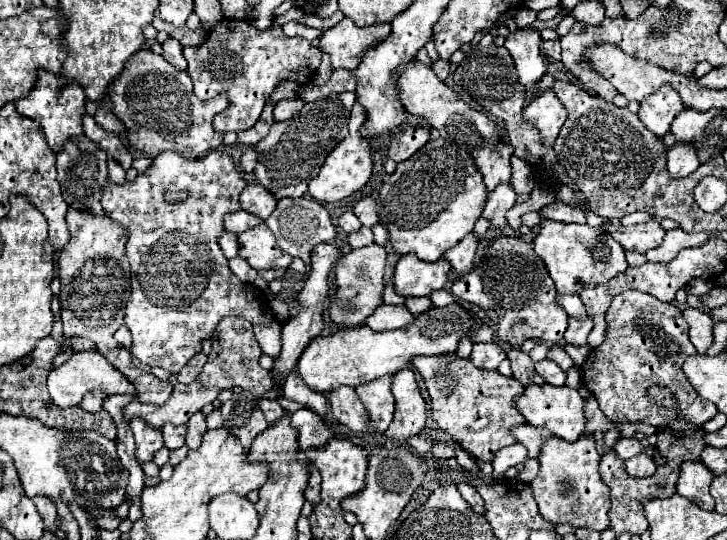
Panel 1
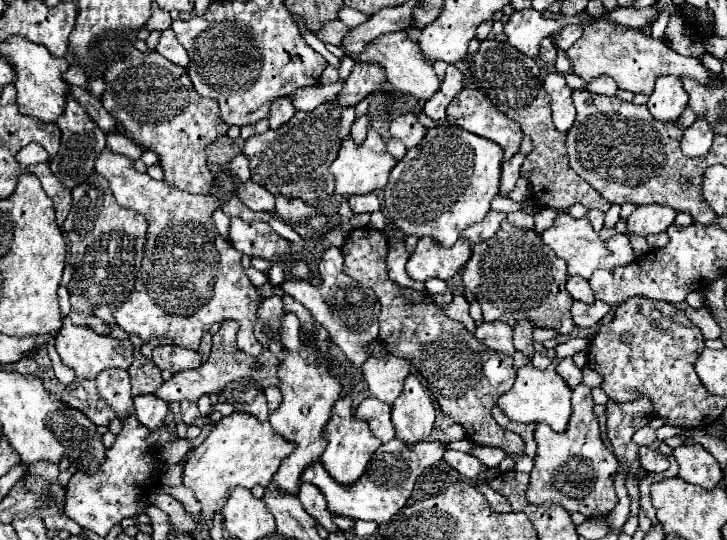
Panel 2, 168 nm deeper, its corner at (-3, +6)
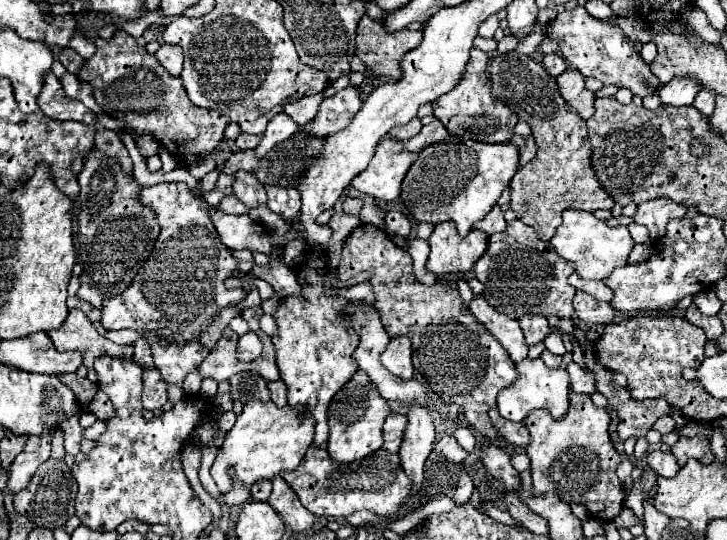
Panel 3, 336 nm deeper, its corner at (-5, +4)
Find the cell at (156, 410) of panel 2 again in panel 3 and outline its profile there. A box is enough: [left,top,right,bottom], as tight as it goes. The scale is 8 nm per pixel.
[142,369,168,411]

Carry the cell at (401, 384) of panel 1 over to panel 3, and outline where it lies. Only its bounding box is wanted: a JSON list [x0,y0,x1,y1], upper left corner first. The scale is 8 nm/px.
[400,403,434,495]

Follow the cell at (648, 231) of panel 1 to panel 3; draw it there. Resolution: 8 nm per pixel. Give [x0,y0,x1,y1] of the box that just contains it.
[634,199,686,241]

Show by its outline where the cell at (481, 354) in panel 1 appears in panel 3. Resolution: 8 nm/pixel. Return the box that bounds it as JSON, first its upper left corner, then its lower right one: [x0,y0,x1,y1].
[470,297,528,363]

